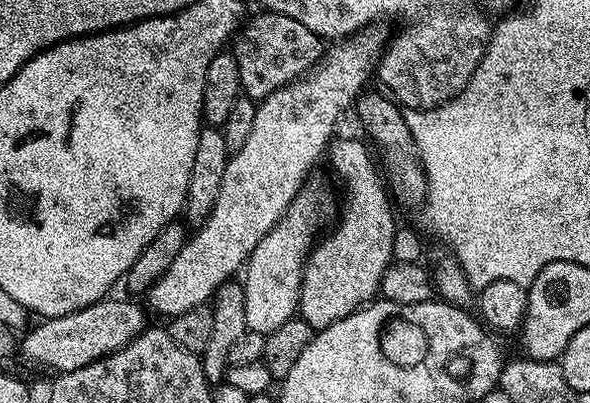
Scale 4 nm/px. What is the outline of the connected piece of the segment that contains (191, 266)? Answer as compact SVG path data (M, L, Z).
M372 25L358 31L356 35L349 35L340 39L334 45L326 48L325 54L306 75L300 75L291 83L286 83L281 89L269 93L269 97L258 100L253 117L253 129L249 133L245 145L237 149L228 158L225 165L225 178L221 181L221 193L217 193L217 205L213 205L213 213L204 223L198 224L199 231L188 238L185 249L177 253L177 261L169 265L165 277L161 277L146 292L146 306L159 315L174 317L181 313L189 313L189 309L204 306L214 296L215 290L222 283L240 274L241 268L251 258L253 249L261 245L261 237L277 225L289 209L297 193L302 191L308 182L307 174L315 167L319 158L324 158L333 136L335 126L343 114L348 114L349 108L359 98L361 92L368 86L367 78L372 78L378 68L379 60L383 58L383 48L388 42L389 35Z

